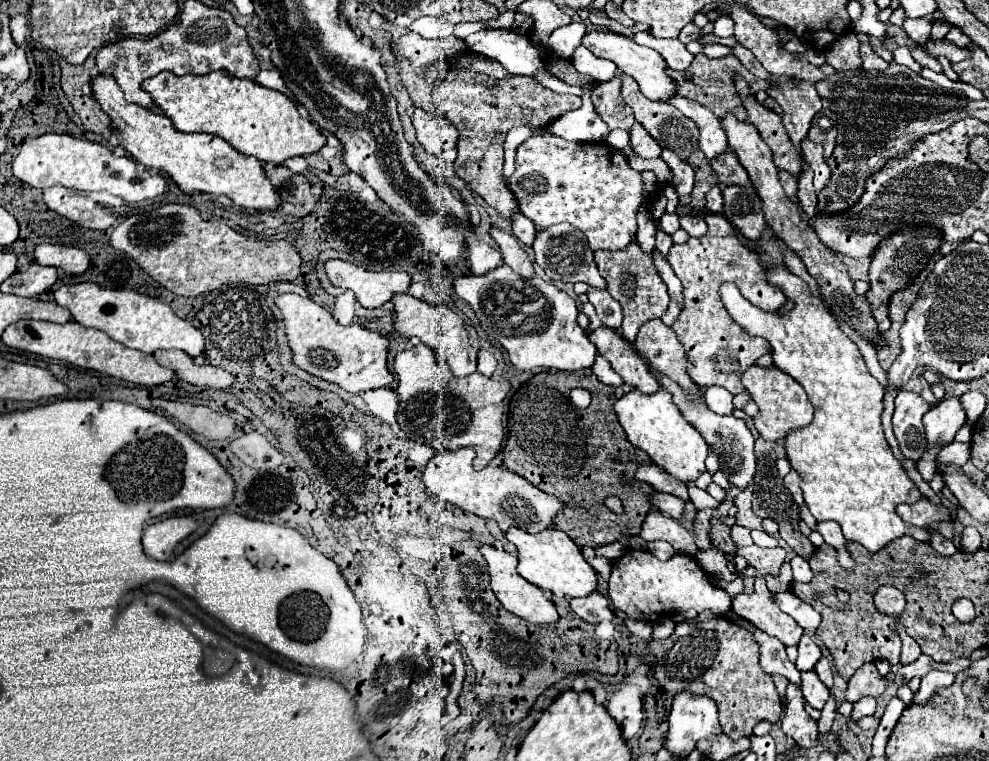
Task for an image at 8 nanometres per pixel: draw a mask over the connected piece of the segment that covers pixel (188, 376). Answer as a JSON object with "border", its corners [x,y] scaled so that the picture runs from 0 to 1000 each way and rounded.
{"border":[[[157,461],[157,474],[161,480],[171,482],[179,490],[181,498],[205,506],[205,509],[217,509],[217,511],[230,511],[236,503],[236,493],[223,482],[217,482],[213,477],[201,477],[199,472],[191,469],[187,461]]]}

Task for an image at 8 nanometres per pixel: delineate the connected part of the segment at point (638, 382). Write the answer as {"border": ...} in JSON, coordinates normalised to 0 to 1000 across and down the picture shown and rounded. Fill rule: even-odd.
{"border":[[[608,427],[596,438],[596,445],[604,461],[616,472],[618,482],[636,509],[650,511],[650,516],[662,516],[666,511],[666,503],[650,466],[624,432]]]}

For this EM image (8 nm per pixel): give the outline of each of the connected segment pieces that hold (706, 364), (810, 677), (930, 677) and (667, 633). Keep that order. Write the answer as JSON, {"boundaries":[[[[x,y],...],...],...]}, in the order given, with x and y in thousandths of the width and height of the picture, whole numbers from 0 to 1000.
{"boundaries":[[[[717,280],[713,283],[713,288],[717,304],[711,311],[697,311],[695,319],[680,322],[676,327],[674,343],[689,367],[693,388],[693,403],[678,432],[685,438],[685,445],[697,464],[697,493],[701,495],[701,501],[709,509],[727,506],[745,519],[753,514],[753,509],[749,506],[749,490],[753,490],[757,480],[761,480],[771,464],[778,461],[778,451],[769,443],[755,440],[741,422],[727,390],[729,375],[733,369],[741,369],[749,380],[753,393],[771,409],[784,409],[788,403],[786,398],[792,401],[796,390],[790,380],[776,369],[776,351],[769,343],[769,335],[765,330],[755,327],[747,317],[743,298],[733,285]]],[[[812,882],[810,884],[810,908],[812,916],[816,919],[816,924],[824,932],[832,932],[836,916],[838,916],[838,905],[828,895],[824,882]]],[[[941,882],[931,892],[931,903],[925,911],[925,924],[937,924],[941,919],[941,913],[949,905],[949,903],[960,903],[964,898],[966,887],[964,884],[956,884],[956,882]]],[[[672,811],[668,816],[660,819],[660,840],[674,840],[678,837],[678,832],[683,829],[683,816],[678,816],[678,811]]]]}

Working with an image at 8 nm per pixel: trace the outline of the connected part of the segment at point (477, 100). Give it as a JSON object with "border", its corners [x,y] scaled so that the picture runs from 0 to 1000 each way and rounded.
{"border":[[[476,91],[460,93],[450,120],[438,120],[438,133],[464,170],[460,227],[511,288],[517,288],[523,275],[523,264],[509,238],[509,188],[513,172],[519,167],[547,164],[547,159],[555,159],[555,154],[567,154],[573,146],[587,141],[585,125],[559,122],[537,101],[517,99],[511,104],[498,104]]]}

